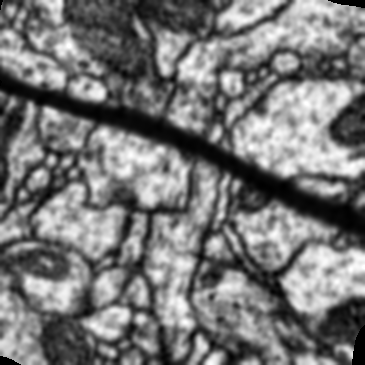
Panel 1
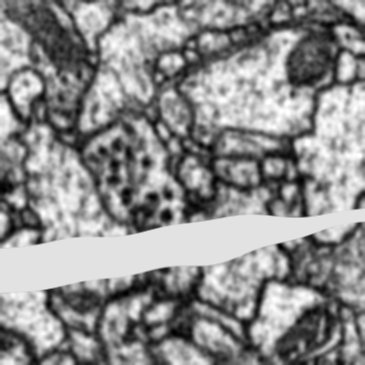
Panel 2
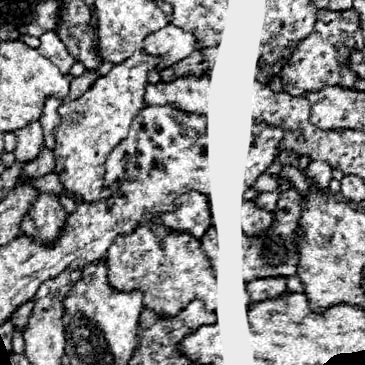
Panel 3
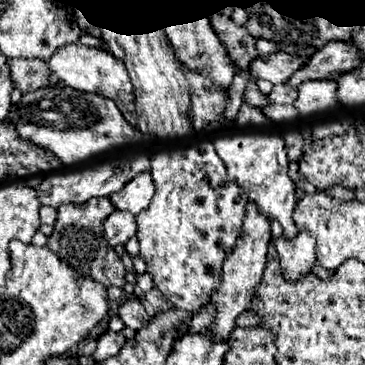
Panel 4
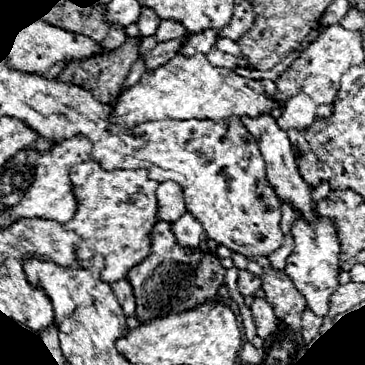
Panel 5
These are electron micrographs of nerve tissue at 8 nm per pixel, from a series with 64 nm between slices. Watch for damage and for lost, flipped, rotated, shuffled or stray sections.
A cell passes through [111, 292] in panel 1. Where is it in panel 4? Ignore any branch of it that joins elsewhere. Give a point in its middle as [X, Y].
[339, 58]

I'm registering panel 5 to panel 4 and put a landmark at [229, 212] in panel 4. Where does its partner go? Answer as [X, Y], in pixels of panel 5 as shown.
[238, 143]

